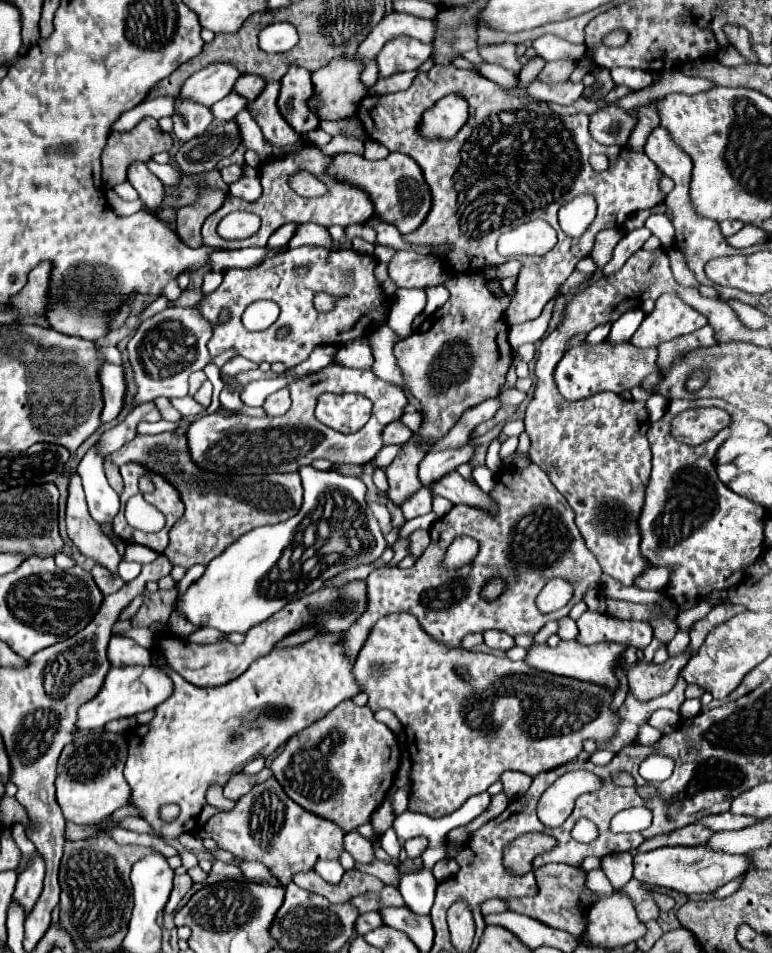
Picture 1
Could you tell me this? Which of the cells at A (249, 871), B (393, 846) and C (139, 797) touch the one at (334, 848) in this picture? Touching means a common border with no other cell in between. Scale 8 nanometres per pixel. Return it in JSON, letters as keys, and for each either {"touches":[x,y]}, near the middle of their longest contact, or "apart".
{"A":{"touches":[263,864]},"B":"apart","C":{"touches":[209,819]}}

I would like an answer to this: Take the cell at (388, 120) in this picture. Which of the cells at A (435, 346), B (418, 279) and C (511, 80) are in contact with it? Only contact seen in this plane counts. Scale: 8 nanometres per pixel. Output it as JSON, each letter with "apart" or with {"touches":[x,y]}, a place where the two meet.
{"A":{"touches":[463,273]},"B":{"touches":[441,266]},"C":{"touches":[488,80]}}

